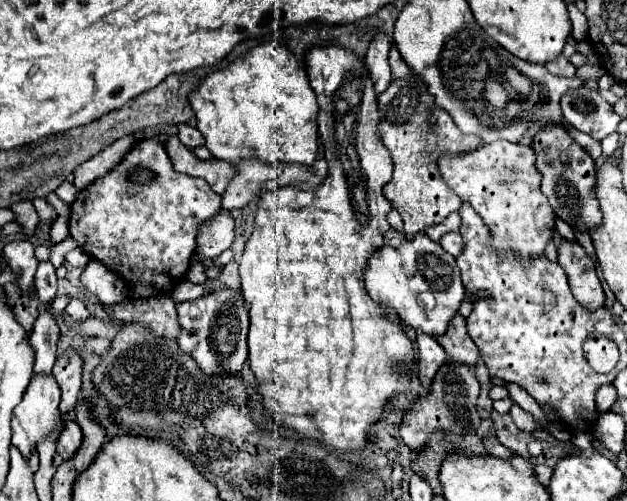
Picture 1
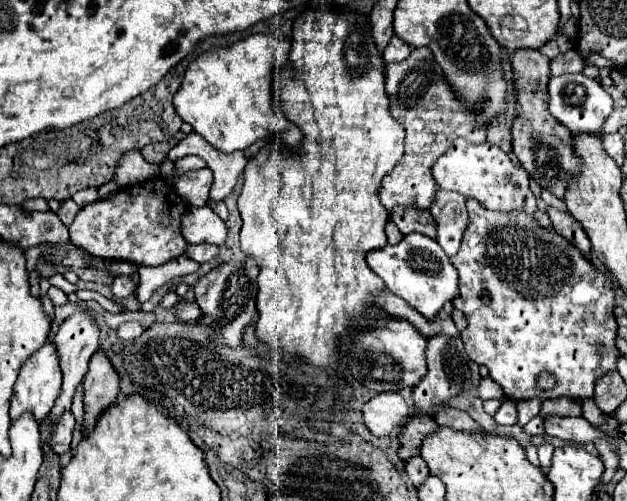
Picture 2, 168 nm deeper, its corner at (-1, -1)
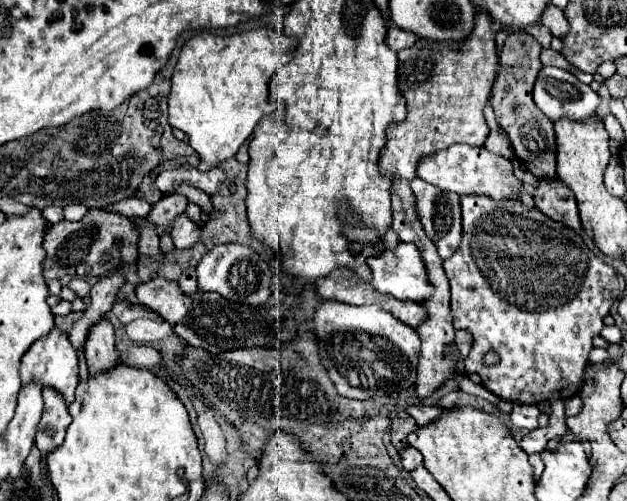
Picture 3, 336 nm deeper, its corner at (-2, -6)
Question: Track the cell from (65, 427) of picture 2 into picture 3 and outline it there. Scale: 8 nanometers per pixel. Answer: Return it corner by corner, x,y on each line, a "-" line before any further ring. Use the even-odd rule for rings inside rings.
43,391
43,403
43,417
39,421
35,441
41,453
49,453
61,447
65,439
65,429
71,423
71,415
67,411
67,405
53,391

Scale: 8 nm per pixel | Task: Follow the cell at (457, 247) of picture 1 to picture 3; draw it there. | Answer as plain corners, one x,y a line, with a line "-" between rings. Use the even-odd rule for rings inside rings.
423,179
411,181
411,189
417,197
417,209
423,229
435,243
439,257
449,259
459,249
463,237
459,195
441,191
439,187

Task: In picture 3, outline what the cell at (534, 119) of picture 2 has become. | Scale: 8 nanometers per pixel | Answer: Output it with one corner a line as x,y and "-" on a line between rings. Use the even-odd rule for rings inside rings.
525,31
511,33
499,55
499,73
493,83
491,105
499,125
511,139
517,157
523,161
527,171
531,171
539,181
557,179
557,139
553,123
537,109
533,101
533,85
541,69
539,61
541,45

